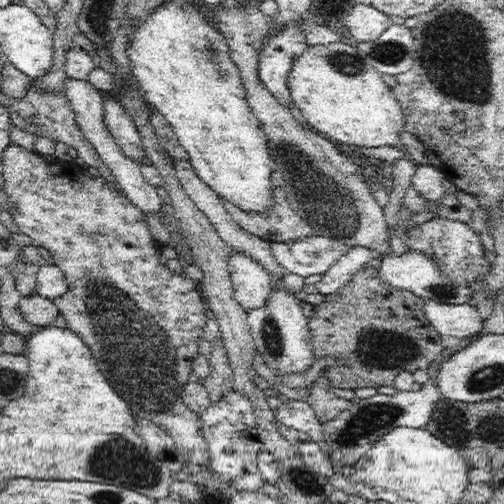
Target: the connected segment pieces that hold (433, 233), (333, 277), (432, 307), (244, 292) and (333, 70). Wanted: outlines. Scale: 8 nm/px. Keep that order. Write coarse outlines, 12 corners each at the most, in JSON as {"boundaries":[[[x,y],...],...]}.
{"boundaries":[[[436,217],[408,230],[452,283],[490,272],[468,223]],[[351,247],[311,290],[338,292],[381,254]],[[425,300],[427,319],[440,334],[477,337],[480,313],[470,303]],[[235,250],[228,268],[236,302],[264,307],[269,272]],[[342,42],[288,74],[310,128],[338,145],[402,147],[392,89]]]}

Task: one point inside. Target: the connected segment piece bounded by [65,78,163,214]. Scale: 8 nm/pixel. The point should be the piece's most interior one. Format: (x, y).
(87, 102)

